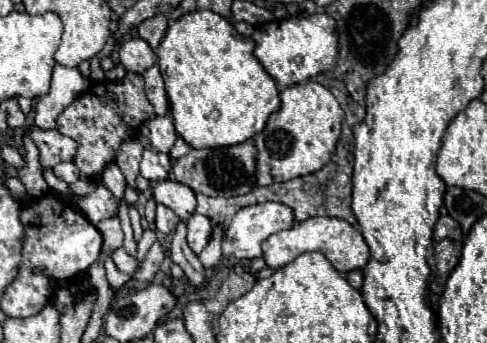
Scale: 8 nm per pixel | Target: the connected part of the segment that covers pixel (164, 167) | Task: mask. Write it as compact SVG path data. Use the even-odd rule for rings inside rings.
M144 150L142 162L140 162L140 174L150 182L166 180L170 174L170 158L160 152Z

